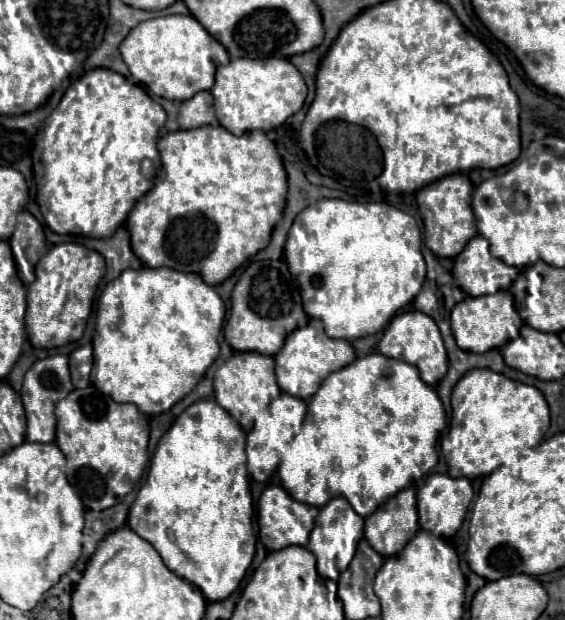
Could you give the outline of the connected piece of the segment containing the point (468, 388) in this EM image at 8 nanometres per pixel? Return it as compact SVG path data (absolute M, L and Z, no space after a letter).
M472 369L452 389L452 421L448 435L442 439L440 445L444 459L448 463L448 475L476 479L490 475L496 467L510 467L522 455L526 455L530 447L536 447L544 439L548 427L548 403L544 405L544 395L536 387L508 379L502 373L494 373L492 369Z

